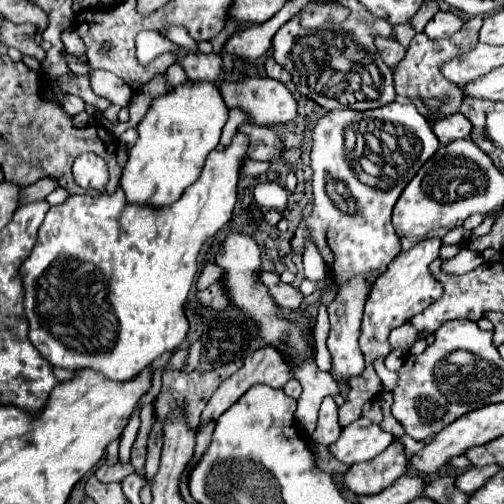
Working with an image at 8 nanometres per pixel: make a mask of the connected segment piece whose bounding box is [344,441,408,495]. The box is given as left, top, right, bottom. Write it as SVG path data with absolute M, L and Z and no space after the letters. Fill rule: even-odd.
M392 441L388 449L384 449L378 457L356 463L348 469L344 477L344 485L356 495L378 495L398 477L402 477L408 469L408 459L404 455L404 447L398 441Z

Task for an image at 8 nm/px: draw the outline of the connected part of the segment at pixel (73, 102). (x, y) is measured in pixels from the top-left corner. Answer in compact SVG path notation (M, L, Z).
M66 94L63 99L63 109L68 109L69 113L80 113L85 107L85 102L78 96Z

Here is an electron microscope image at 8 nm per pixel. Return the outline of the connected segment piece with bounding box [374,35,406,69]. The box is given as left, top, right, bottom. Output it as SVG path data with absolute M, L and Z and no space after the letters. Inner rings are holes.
M390 35L390 37L376 37L374 43L376 43L376 49L382 55L384 63L390 69L394 69L394 65L398 65L398 61L402 61L402 57L406 53L406 49L398 41L394 41L394 35Z

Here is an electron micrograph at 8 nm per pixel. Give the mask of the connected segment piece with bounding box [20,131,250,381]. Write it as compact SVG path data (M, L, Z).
M236 131L226 149L208 155L198 181L194 181L172 205L156 209L128 203L118 185L110 195L70 195L68 201L46 213L46 221L38 231L38 241L20 267L24 313L30 325L28 337L46 361L64 369L90 367L110 379L128 381L164 351L182 345L188 335L184 305L198 273L198 253L202 245L232 219L240 167L248 145L250 137Z

